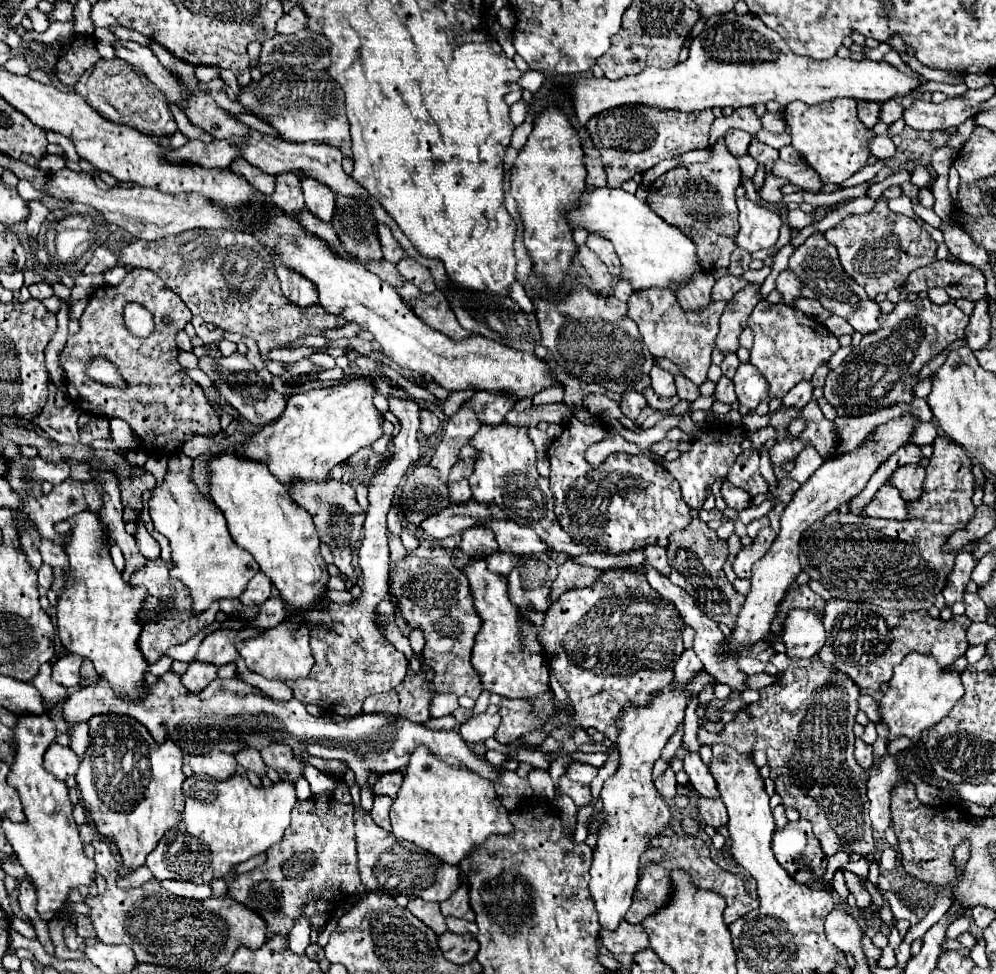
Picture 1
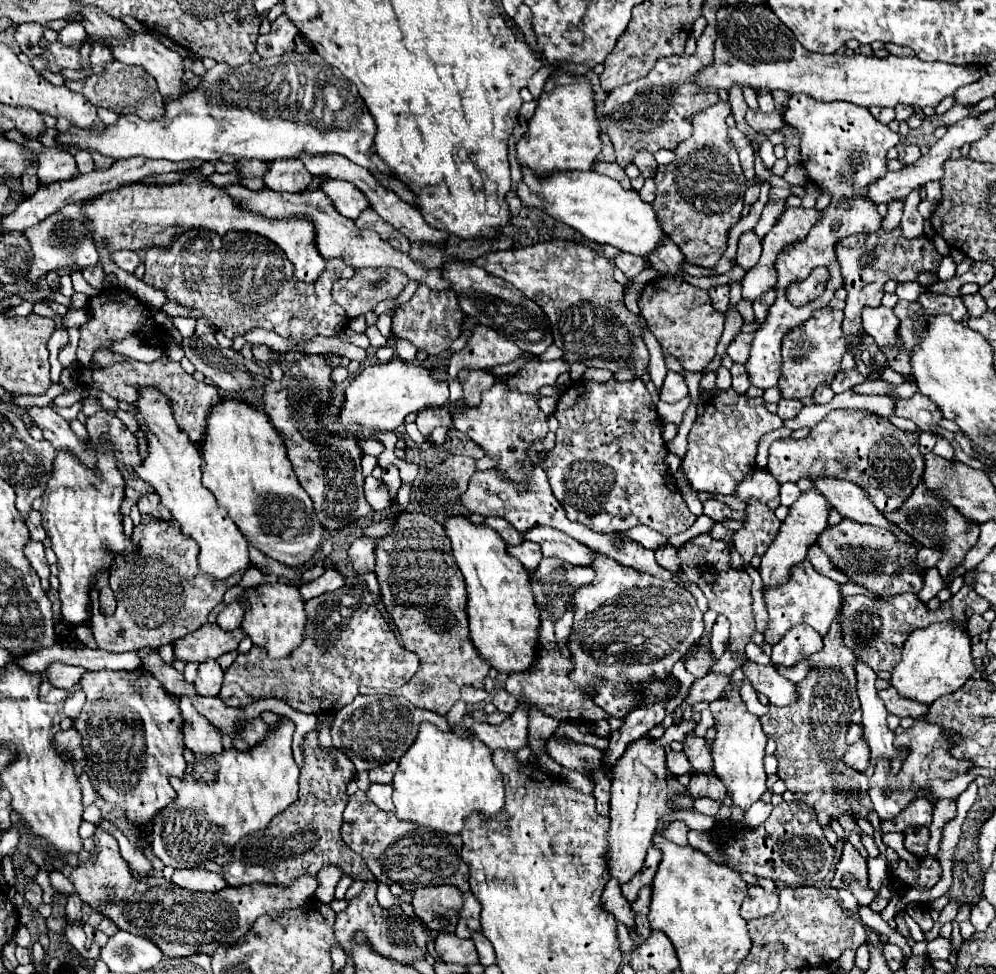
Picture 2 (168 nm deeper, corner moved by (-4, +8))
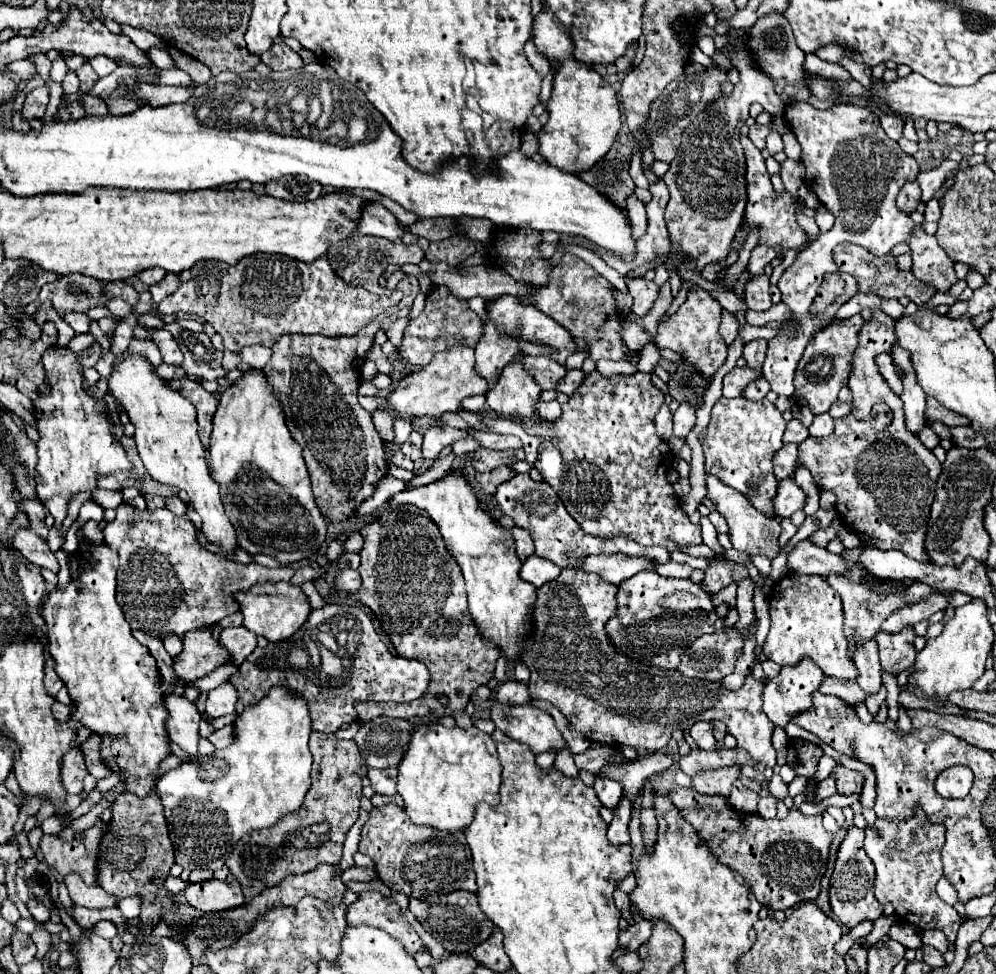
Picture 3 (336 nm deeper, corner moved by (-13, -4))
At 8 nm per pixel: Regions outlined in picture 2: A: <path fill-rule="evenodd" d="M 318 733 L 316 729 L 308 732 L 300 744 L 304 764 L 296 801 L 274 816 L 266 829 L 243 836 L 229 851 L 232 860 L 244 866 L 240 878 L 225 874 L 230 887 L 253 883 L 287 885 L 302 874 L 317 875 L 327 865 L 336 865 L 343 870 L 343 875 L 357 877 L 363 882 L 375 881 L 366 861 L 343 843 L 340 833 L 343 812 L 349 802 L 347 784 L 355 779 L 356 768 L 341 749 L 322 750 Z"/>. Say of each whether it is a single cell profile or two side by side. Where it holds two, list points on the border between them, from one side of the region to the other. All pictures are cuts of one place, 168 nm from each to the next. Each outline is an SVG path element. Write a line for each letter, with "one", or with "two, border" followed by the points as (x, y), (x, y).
A: one

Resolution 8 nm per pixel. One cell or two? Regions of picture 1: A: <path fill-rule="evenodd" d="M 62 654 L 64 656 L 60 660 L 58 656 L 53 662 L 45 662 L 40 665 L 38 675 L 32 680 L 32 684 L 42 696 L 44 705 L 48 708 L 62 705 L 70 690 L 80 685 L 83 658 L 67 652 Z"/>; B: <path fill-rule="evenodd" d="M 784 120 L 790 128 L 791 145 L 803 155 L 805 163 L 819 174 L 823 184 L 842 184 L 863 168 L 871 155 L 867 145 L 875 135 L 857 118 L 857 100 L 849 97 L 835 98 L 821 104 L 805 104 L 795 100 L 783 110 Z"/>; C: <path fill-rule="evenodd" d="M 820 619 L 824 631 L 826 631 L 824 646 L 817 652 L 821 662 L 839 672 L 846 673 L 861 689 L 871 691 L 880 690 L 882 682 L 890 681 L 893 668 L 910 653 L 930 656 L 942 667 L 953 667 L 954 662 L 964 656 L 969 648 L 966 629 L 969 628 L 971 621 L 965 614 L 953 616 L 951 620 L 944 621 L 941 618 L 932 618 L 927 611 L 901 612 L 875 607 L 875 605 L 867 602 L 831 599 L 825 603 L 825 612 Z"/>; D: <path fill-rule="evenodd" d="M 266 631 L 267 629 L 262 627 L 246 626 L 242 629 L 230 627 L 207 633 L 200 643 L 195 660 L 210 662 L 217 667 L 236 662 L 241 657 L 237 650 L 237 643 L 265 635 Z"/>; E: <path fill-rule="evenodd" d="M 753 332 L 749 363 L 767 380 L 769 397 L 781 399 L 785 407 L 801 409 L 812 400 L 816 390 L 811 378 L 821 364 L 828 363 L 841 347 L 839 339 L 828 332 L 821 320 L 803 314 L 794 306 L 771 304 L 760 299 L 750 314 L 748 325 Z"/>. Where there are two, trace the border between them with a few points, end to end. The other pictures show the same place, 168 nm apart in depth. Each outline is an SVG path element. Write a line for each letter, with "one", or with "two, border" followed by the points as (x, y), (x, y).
A: two, border (52, 662), (51, 676), (69, 690)
B: one
C: one
D: one
E: two, border (810, 381), (808, 379), (798, 381), (781, 399)

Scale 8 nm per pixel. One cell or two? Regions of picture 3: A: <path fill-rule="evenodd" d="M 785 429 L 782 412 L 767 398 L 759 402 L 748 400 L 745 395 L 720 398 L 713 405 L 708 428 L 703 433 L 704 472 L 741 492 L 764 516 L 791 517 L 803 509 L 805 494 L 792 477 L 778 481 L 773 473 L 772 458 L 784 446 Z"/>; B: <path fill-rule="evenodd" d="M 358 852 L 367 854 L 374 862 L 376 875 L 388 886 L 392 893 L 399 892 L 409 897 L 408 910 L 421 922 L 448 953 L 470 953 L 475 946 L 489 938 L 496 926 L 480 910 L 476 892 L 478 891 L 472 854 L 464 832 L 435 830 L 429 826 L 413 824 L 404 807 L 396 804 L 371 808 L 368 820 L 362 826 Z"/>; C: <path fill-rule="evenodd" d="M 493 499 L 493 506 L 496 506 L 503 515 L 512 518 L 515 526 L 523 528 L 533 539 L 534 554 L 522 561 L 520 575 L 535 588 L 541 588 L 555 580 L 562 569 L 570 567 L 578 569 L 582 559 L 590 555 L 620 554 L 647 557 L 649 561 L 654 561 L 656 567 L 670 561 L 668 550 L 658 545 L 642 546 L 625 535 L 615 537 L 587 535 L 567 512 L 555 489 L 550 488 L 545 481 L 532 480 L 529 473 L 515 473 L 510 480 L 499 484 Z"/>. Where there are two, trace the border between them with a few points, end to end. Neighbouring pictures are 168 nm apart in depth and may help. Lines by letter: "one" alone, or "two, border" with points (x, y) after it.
A: two, border (778, 481), (774, 496), (770, 500), (773, 513), (776, 516)
B: two, border (475, 894), (468, 890), (456, 889), (427, 898), (410, 899)
C: two, border (534, 552), (536, 555), (545, 557), (562, 568)

